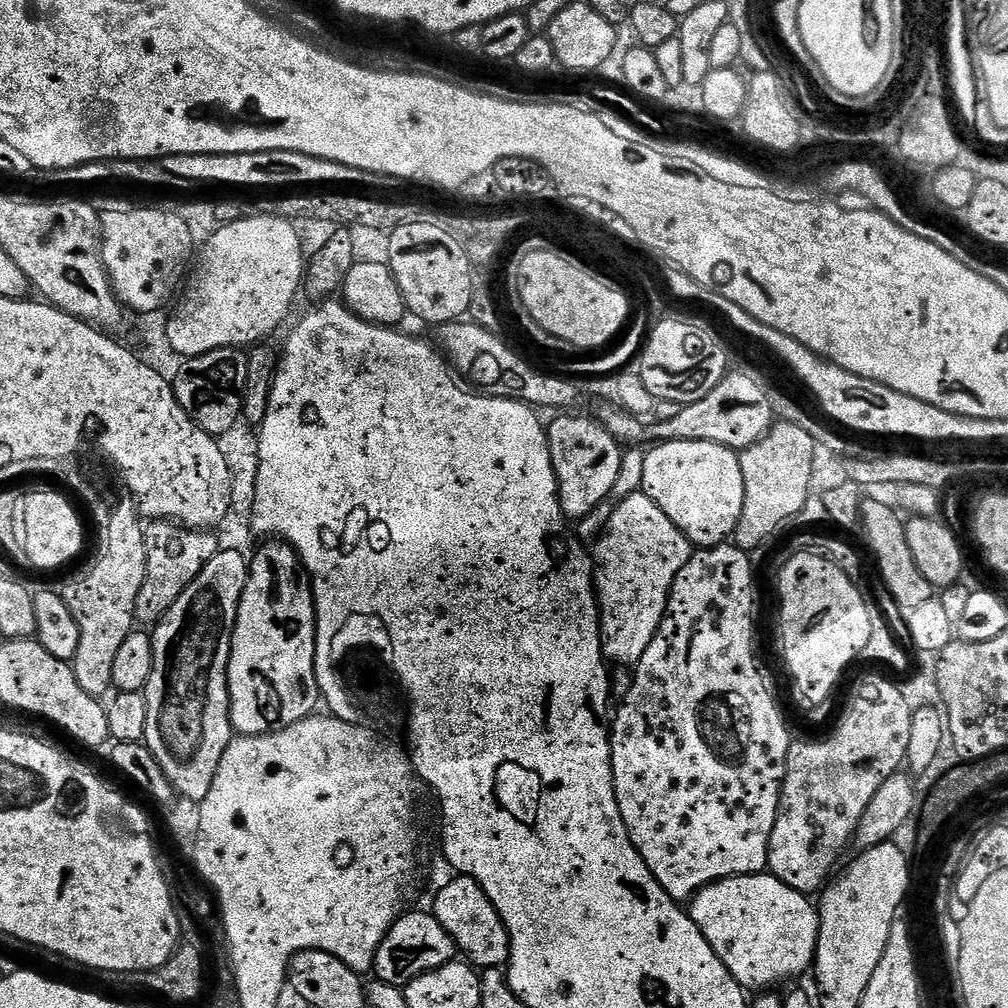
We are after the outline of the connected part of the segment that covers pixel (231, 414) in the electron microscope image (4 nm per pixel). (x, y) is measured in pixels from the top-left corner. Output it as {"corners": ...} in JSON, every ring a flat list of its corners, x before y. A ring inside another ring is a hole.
{"corners":[[216,348,204,356,189,359,185,364,188,365,177,374,176,380,171,381,171,386,178,406,186,410,188,417,202,431,214,437,241,423,248,373,247,355,233,348]]}

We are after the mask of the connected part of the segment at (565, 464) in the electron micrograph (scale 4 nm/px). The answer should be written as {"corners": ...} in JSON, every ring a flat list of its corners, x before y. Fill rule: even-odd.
{"corners":[[560,414,557,420,547,421,546,431,560,509,569,521,579,522,590,510,609,499,608,495,620,480,624,460,620,457,622,445,604,429,599,419,572,415,576,414]]}

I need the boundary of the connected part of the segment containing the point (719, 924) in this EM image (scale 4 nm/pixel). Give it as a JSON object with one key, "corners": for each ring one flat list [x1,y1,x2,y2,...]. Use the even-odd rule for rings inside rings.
{"corners":[[767,871,755,872,753,876,731,876,716,880,701,888,690,901,692,920,702,930,706,942,718,954,722,966,745,990,772,990,783,980,792,980,813,967,816,958,816,942,820,933,820,913,805,893,786,886,778,877]]}

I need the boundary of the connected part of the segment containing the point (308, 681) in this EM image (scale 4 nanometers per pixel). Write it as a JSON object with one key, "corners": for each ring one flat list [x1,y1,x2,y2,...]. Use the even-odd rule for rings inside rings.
{"corners":[[287,542,261,544,264,545,258,550,256,548,250,556,248,581,246,590,240,596,236,626,232,630,232,653,228,663,232,730,241,736,261,736,277,732,286,726,294,726,313,715,322,700,314,670,316,605,312,599,311,587,302,575,300,557]]}

